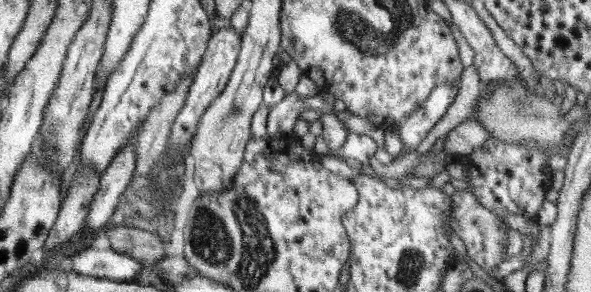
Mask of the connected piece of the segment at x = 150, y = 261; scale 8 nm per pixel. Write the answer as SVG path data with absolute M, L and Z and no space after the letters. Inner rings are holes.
M132 227L105 229L115 251L133 257L143 265L154 265L164 258L164 243L156 234Z

